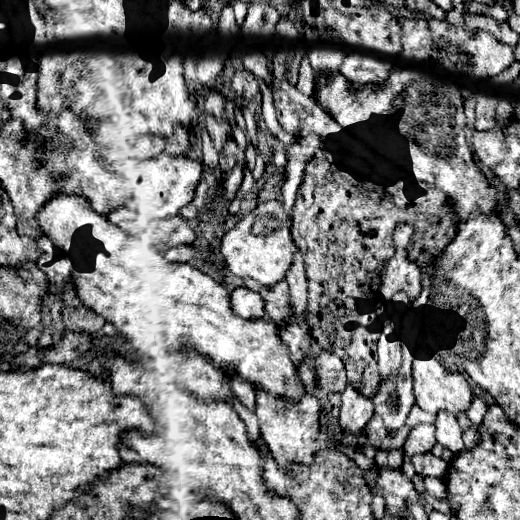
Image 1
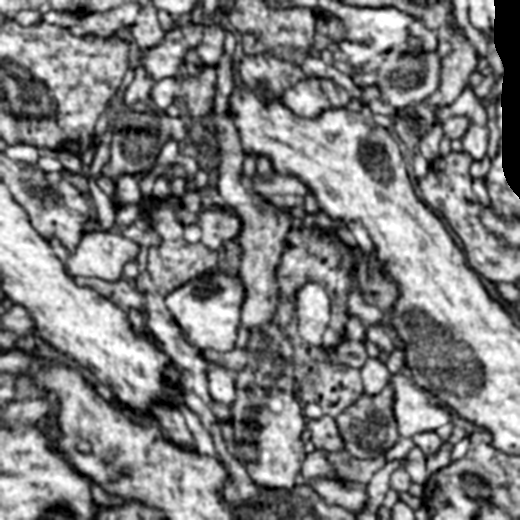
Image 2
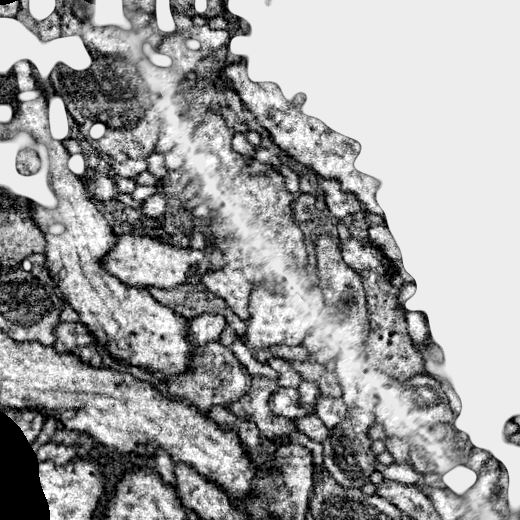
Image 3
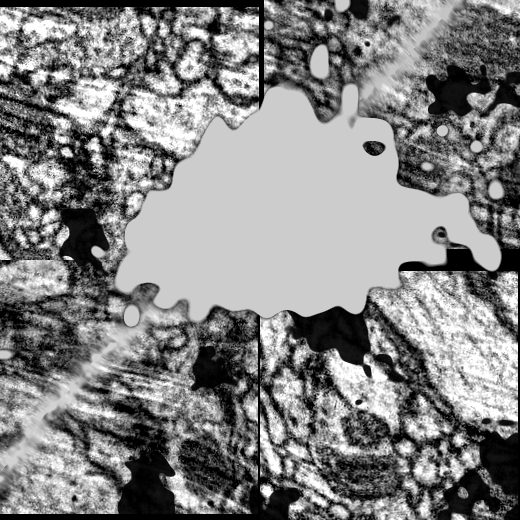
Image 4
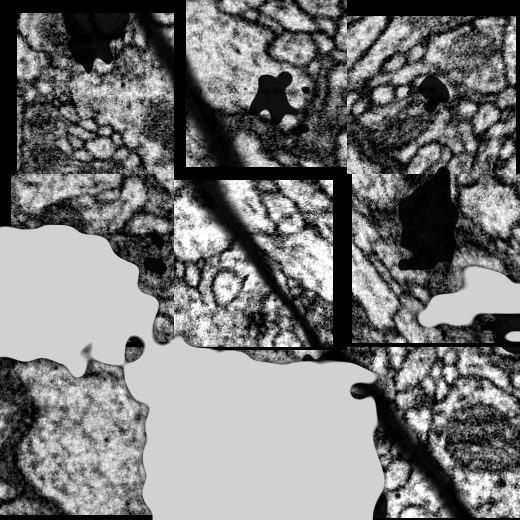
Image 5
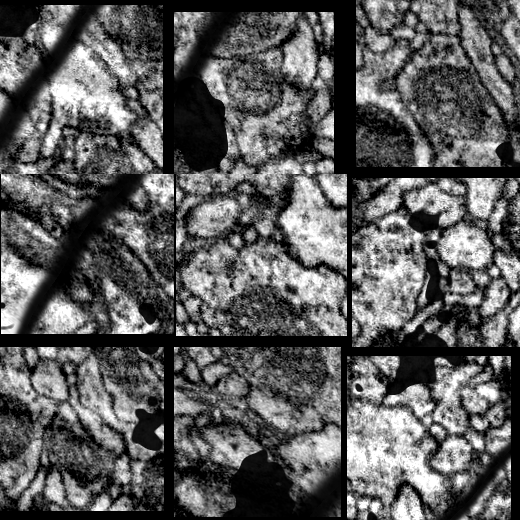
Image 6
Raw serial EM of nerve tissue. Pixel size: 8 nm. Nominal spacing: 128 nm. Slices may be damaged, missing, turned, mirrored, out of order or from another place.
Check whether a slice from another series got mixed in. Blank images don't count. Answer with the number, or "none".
none

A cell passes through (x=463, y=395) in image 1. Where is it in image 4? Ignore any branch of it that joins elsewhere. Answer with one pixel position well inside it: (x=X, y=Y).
(x=366, y=387)

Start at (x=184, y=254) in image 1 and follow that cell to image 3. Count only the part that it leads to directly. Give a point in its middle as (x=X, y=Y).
(x=206, y=330)

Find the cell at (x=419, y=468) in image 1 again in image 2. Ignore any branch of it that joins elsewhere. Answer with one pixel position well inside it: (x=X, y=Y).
(x=400, y=480)

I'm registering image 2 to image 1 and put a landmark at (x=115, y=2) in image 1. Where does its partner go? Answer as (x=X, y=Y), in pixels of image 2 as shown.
(x=34, y=51)

